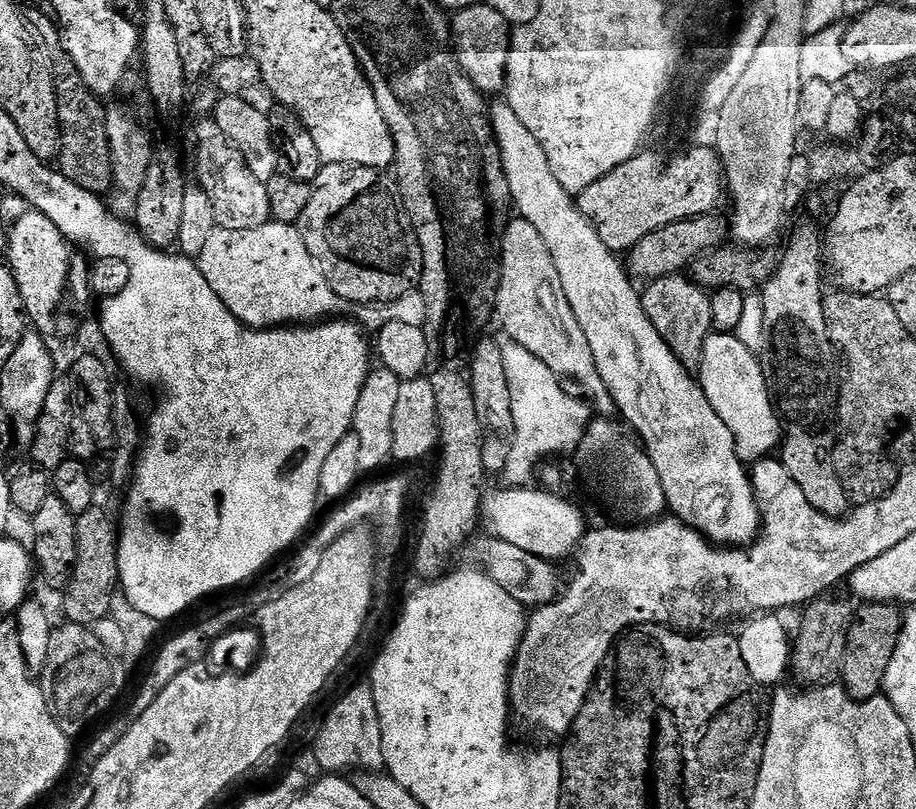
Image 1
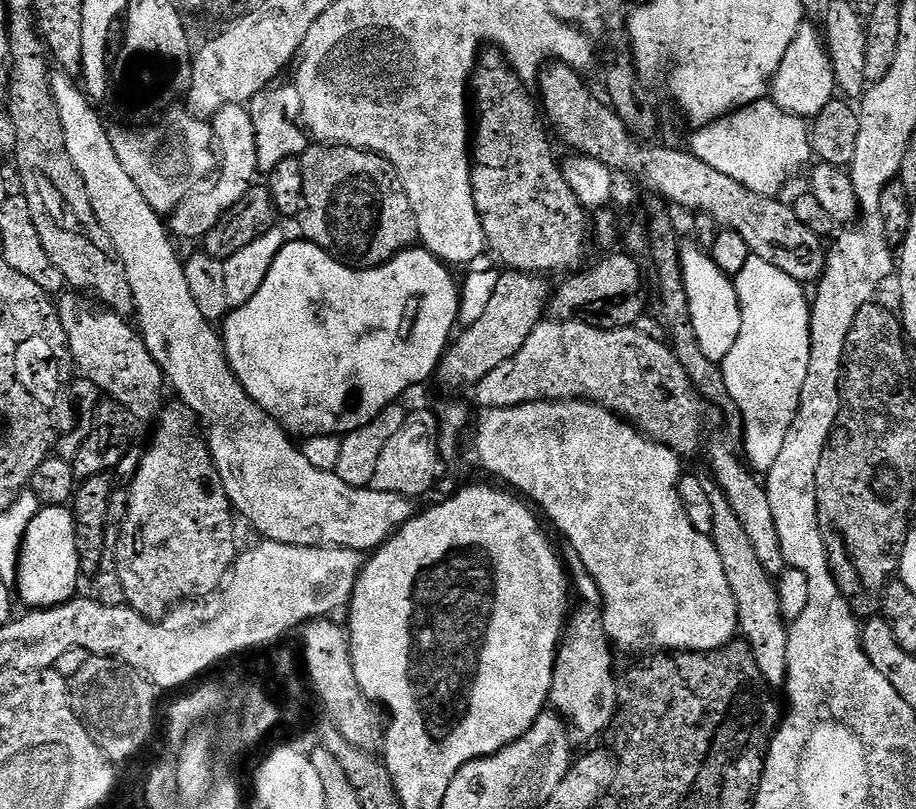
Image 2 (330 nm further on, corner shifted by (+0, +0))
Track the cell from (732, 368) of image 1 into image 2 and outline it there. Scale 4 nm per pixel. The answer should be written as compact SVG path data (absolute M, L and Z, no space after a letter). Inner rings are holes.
M697 246L680 248L680 270L686 288L688 313L694 326L696 344L706 354L706 358L722 362L730 350L734 350L734 342L738 342L738 334L742 330L742 310L738 302L736 285L712 261L707 251Z

